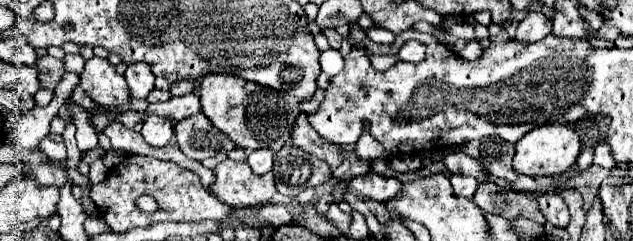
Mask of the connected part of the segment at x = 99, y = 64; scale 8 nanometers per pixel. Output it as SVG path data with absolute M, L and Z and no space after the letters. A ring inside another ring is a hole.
M92 57L86 61L80 81L82 89L94 99L96 105L120 109L130 101L130 91L124 83L124 77L118 75L114 65L110 65L106 59Z

